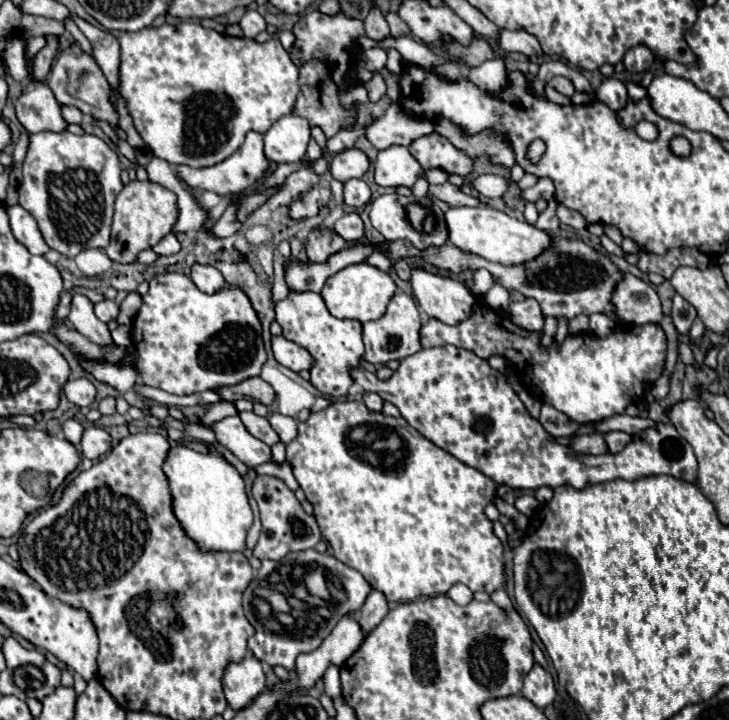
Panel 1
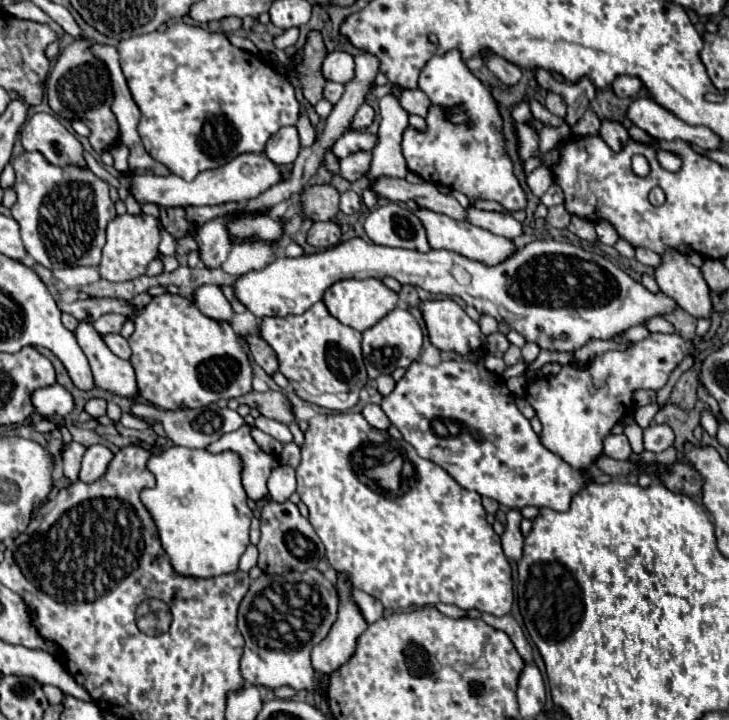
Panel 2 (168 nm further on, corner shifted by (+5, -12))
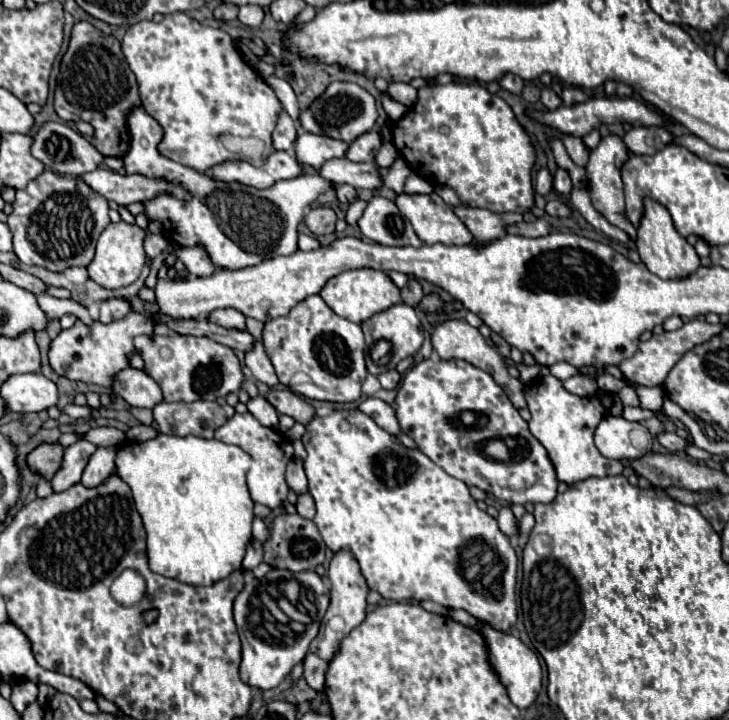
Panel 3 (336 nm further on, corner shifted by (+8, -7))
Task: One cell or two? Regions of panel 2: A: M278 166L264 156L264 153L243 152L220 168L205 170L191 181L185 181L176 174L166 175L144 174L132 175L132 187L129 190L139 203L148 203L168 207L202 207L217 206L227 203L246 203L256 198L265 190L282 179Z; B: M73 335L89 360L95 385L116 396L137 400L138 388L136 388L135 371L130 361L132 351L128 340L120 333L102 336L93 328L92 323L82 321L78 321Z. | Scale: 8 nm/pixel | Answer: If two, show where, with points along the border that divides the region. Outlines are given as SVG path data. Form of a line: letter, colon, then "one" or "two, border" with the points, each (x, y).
A: one
B: two, border (102, 336), (104, 343), (116, 355), (129, 359)

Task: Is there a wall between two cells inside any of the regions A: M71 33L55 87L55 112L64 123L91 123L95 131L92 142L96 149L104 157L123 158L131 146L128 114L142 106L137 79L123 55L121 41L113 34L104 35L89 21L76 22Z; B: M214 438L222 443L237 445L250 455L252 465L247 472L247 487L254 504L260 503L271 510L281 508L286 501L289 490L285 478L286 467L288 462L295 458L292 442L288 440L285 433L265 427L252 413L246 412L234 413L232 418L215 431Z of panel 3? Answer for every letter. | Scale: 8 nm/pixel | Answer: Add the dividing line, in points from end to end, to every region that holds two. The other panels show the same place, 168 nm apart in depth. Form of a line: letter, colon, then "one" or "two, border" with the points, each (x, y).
A: one
B: one

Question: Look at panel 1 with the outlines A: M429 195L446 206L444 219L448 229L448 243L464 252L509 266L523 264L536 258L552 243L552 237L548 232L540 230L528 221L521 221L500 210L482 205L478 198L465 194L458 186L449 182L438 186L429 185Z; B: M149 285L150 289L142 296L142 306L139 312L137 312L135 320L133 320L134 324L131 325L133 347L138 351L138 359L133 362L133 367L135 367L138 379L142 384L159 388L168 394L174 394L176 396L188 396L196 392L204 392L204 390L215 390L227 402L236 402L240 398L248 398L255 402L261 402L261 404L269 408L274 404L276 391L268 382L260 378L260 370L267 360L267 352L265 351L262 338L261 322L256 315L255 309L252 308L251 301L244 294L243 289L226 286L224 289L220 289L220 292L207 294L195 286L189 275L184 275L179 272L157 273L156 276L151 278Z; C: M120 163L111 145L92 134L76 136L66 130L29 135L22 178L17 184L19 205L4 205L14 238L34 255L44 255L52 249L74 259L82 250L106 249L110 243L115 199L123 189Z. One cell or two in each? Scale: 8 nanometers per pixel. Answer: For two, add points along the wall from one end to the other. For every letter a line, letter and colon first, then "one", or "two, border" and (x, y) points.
A: two, border (481, 205), (463, 205), (446, 206)
B: two, border (259, 377), (248, 377), (239, 383), (225, 385), (216, 390)
C: two, border (19, 205), (33, 218), (43, 237), (43, 241), (51, 248)

